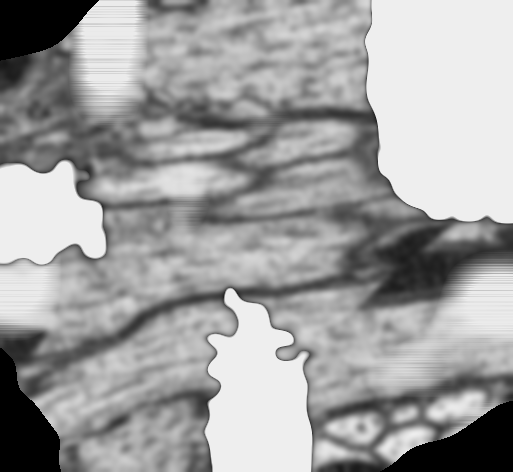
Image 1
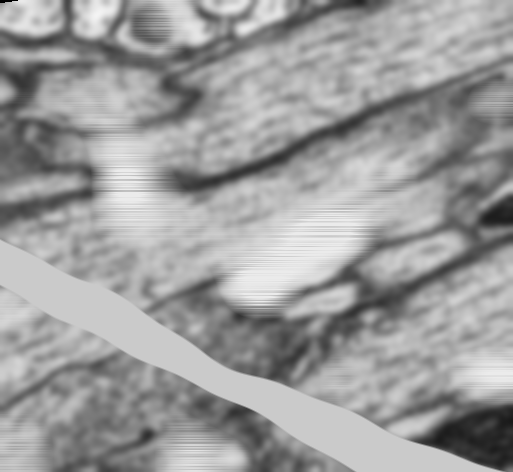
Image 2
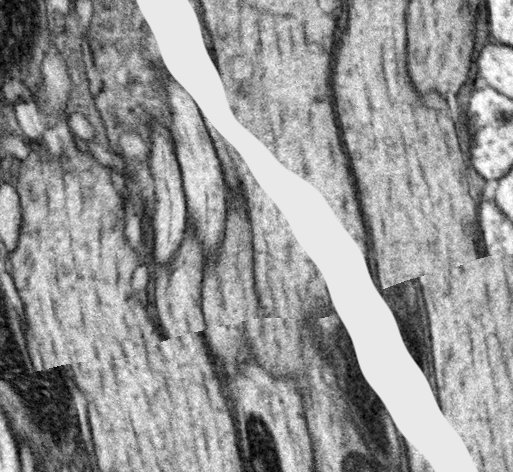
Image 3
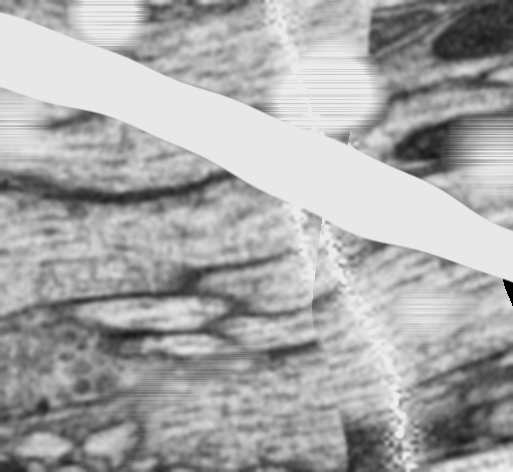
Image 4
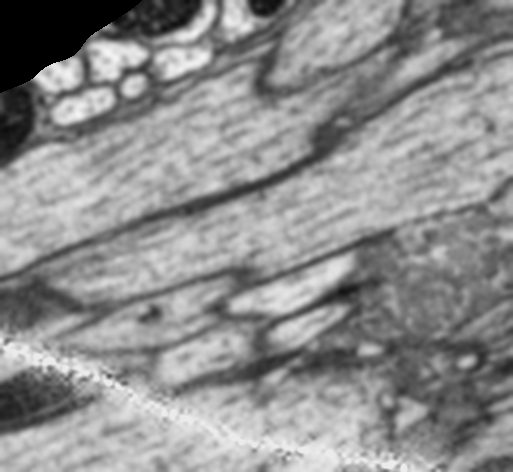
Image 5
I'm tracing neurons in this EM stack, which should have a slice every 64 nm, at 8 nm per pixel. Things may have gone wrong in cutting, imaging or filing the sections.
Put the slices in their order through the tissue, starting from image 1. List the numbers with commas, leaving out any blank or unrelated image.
1, 3, 4, 2, 5

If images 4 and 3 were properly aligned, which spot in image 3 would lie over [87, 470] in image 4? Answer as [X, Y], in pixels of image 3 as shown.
[32, 135]

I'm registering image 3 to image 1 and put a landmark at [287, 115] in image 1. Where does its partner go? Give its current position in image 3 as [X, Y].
[148, 272]

